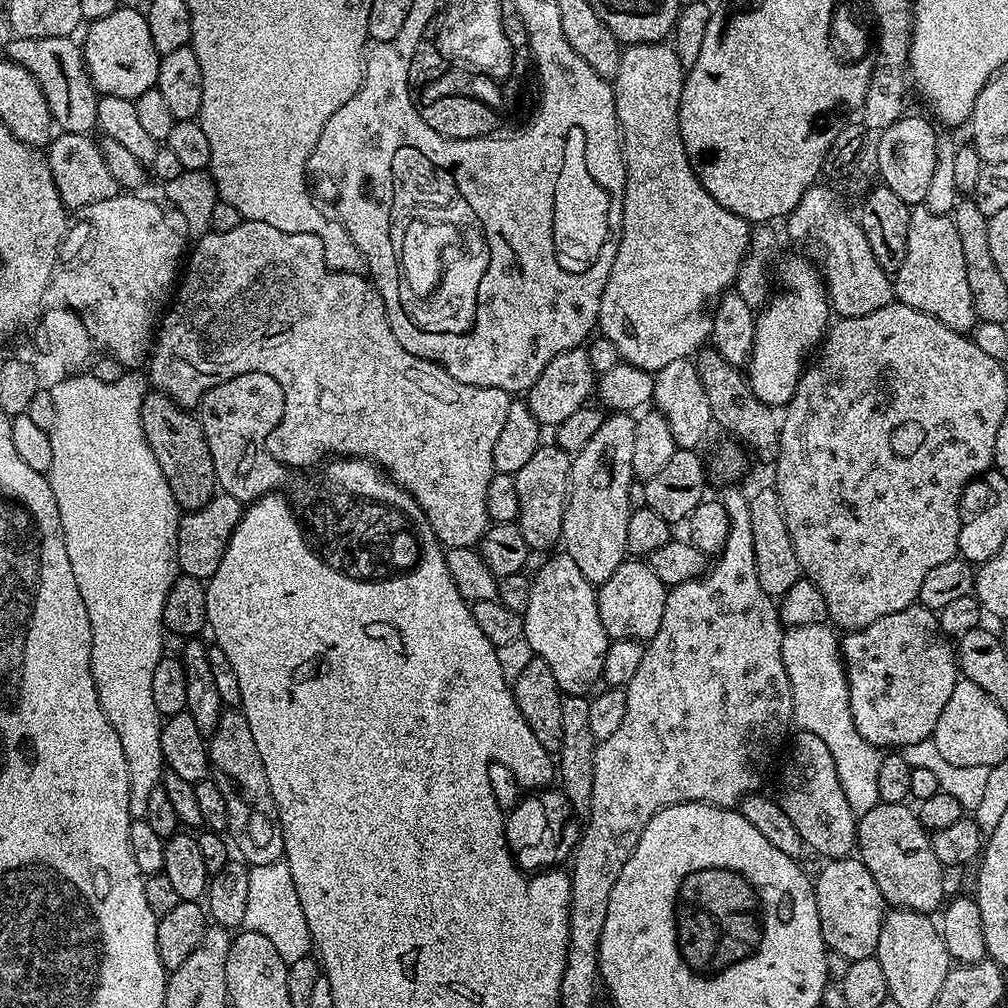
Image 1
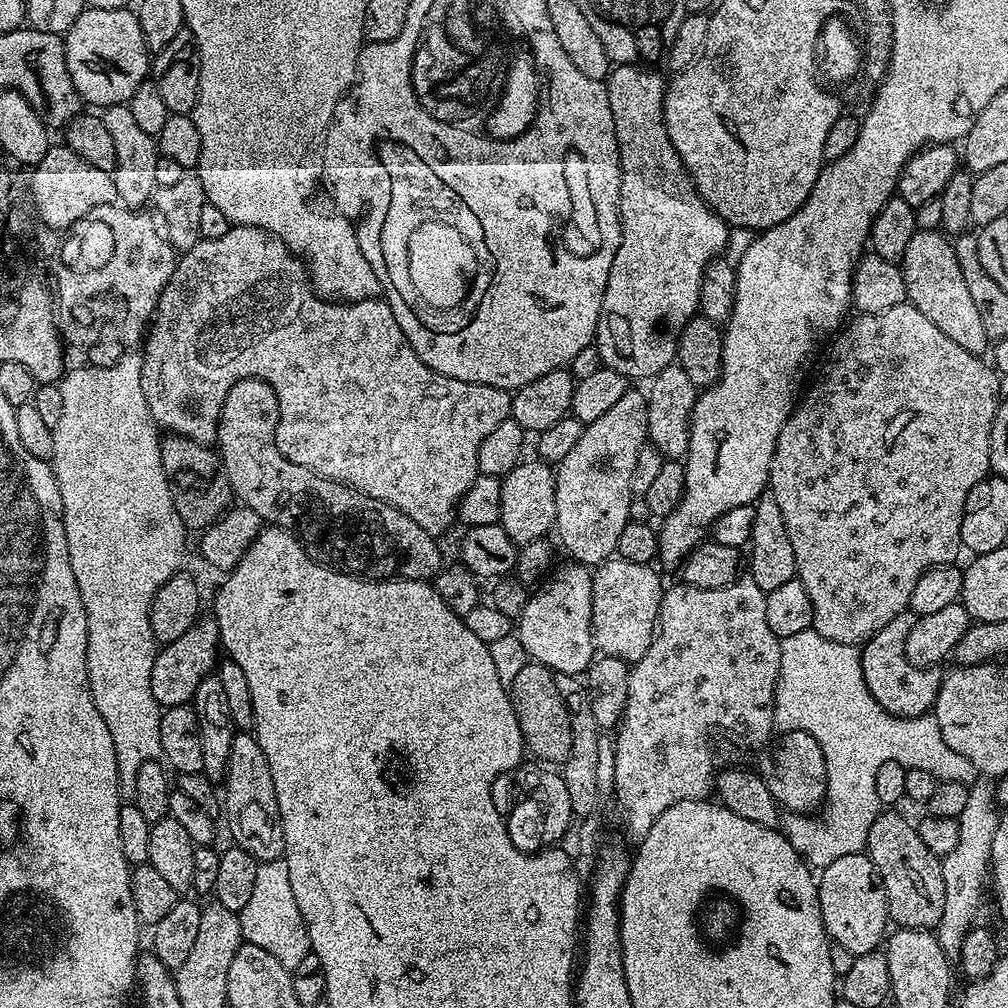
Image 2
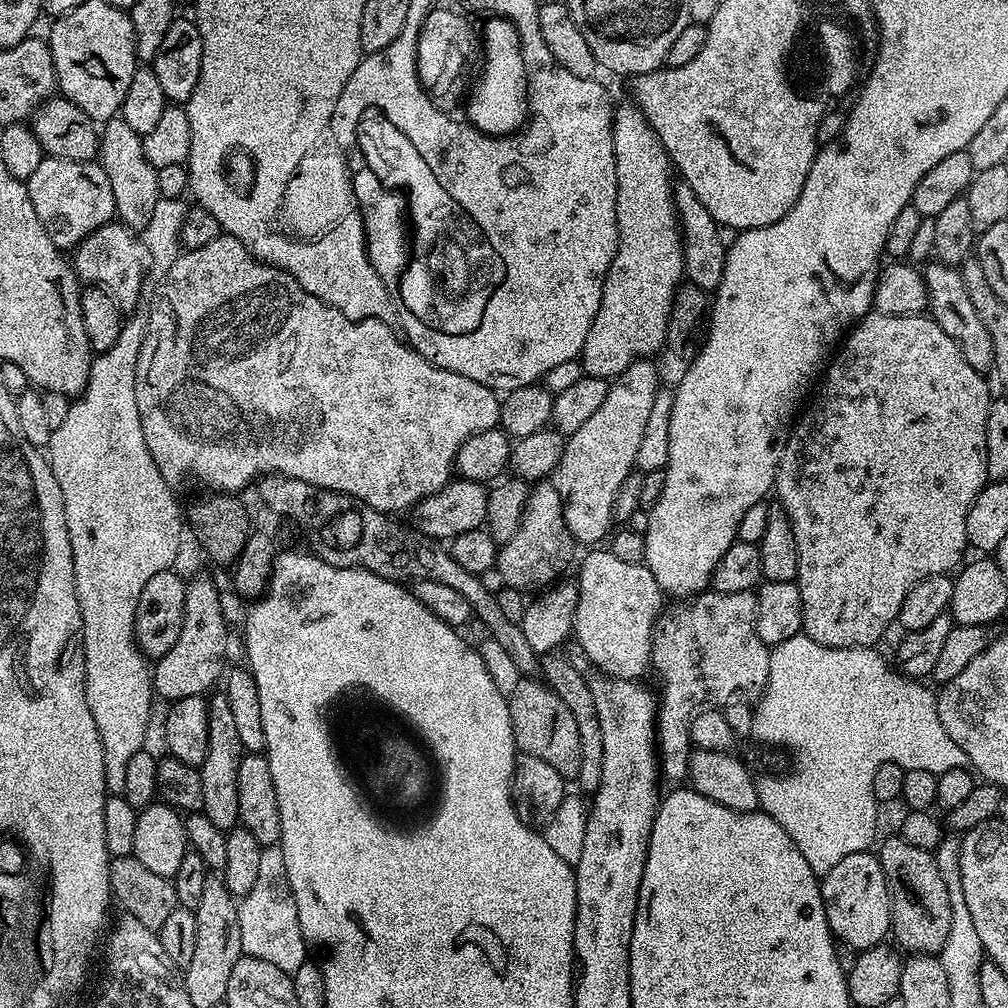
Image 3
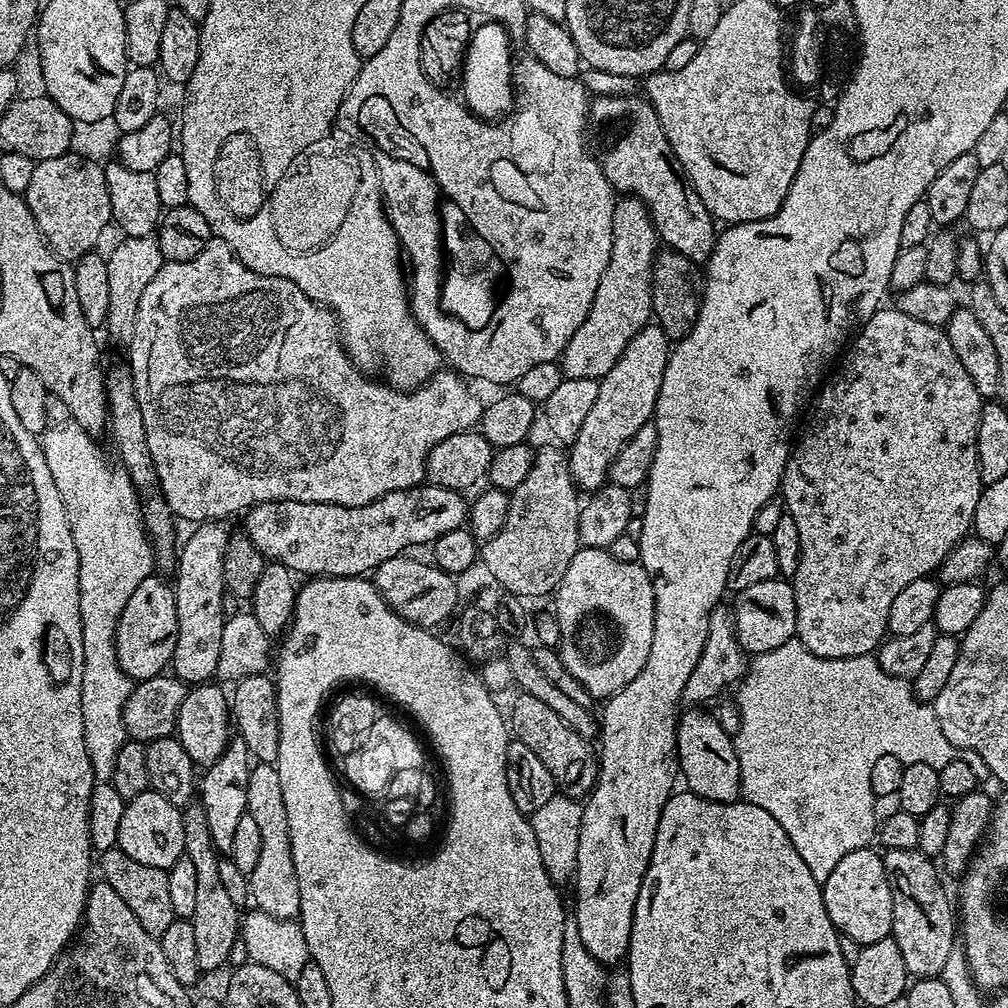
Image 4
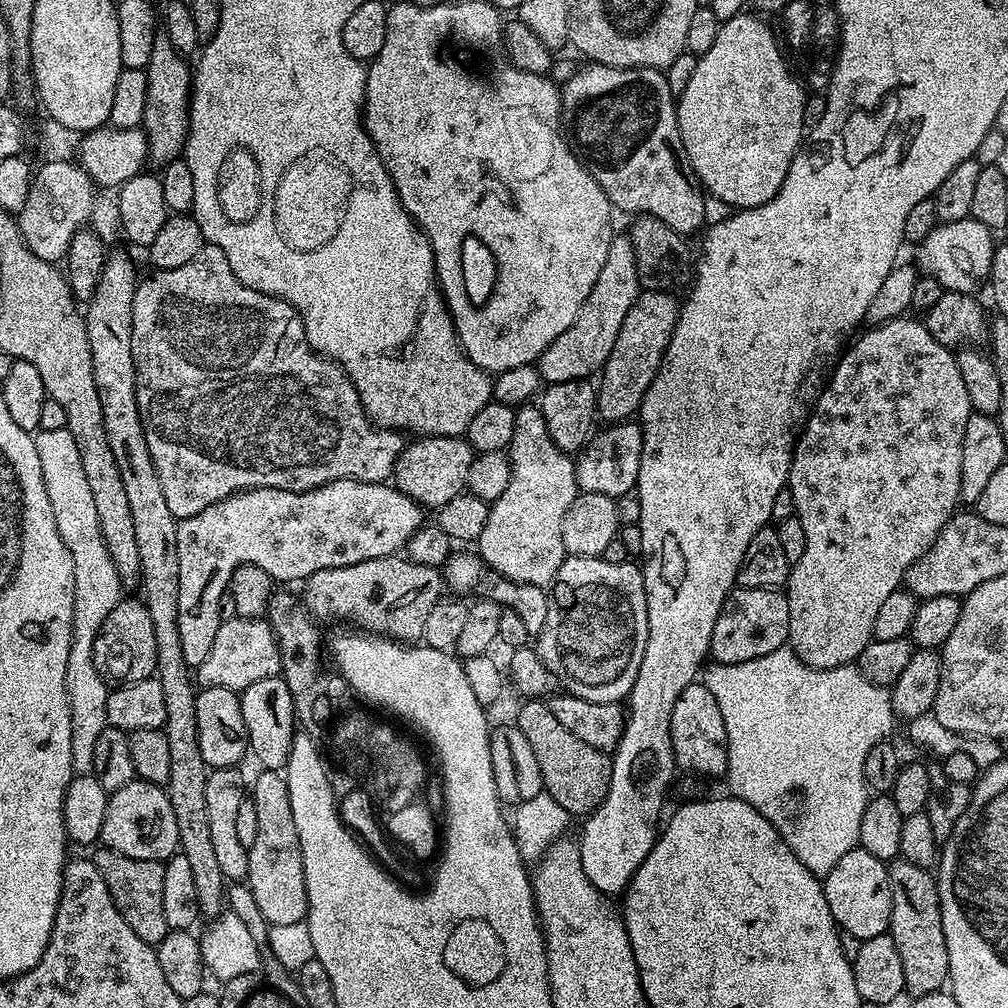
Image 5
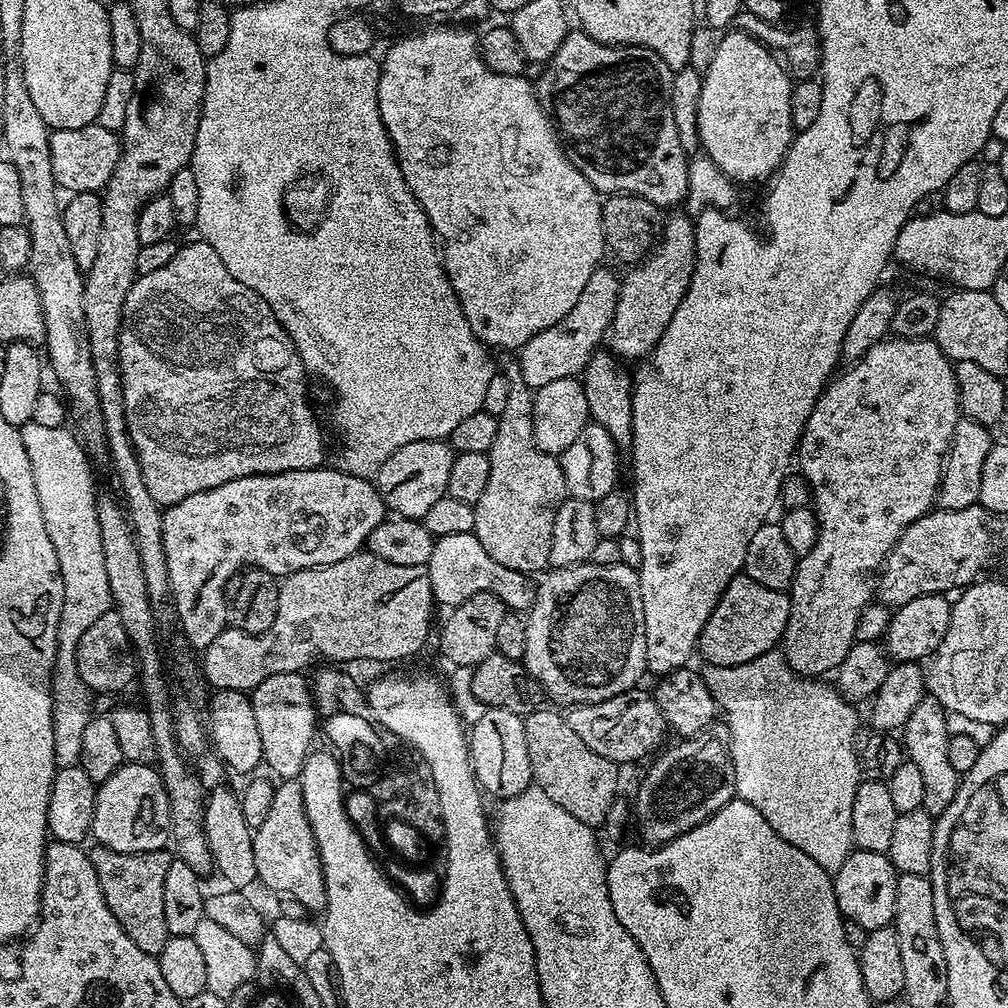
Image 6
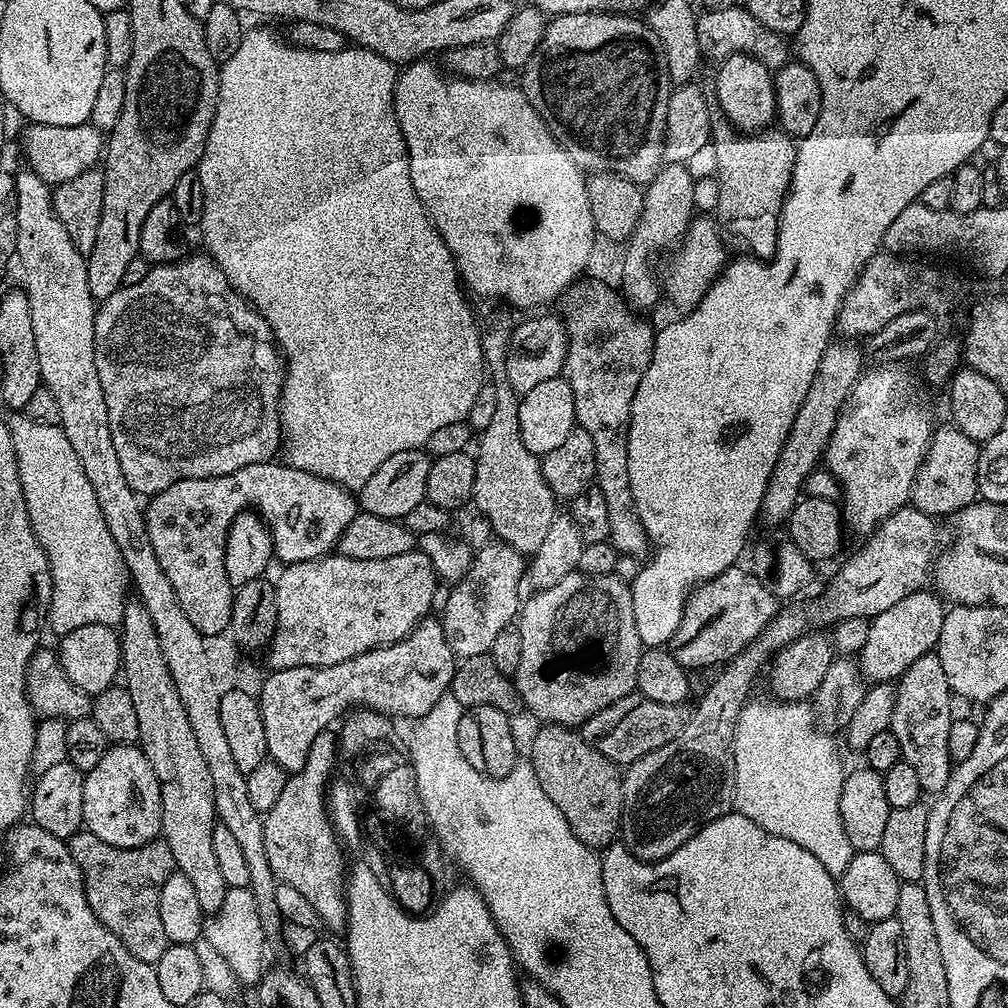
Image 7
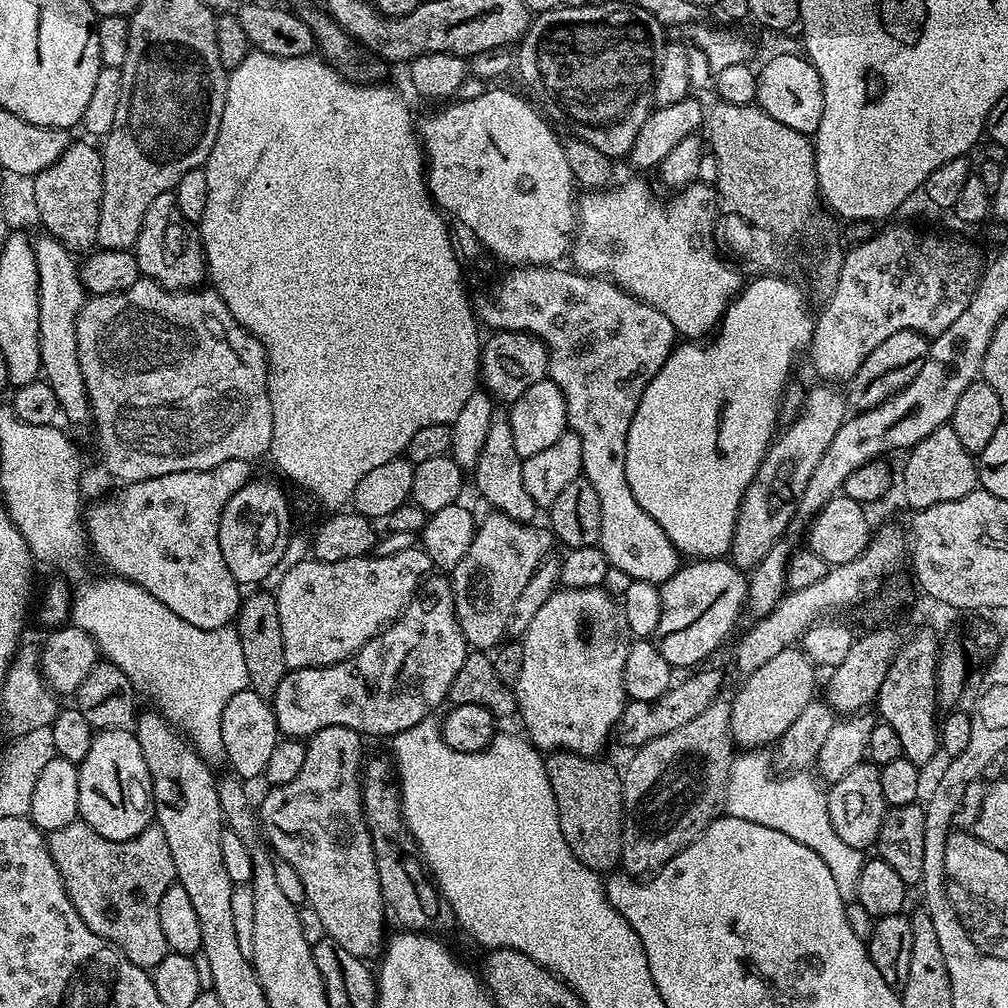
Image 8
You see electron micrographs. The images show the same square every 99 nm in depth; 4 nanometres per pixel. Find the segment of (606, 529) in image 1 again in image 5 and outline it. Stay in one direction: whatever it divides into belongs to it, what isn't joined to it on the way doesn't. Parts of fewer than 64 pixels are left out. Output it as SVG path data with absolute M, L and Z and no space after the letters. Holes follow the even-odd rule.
M641 291L634 306L630 306L630 314L626 314L626 322L622 322L622 330L618 330L614 350L610 350L610 358L598 376L596 414L601 421L628 422L639 413L642 398L662 366L666 346L670 346L680 316L680 304L676 298L670 292Z

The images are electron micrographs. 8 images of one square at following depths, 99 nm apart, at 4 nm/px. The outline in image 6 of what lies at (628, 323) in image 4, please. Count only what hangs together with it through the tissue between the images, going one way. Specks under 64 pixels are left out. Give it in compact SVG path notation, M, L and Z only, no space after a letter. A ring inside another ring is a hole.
M593 267L590 282L586 282L586 290L578 298L574 310L566 314L554 326L534 334L518 349L521 378L530 389L547 386L557 378L567 376L579 377L590 362L590 358L605 343L612 327L614 310L620 293L619 275L615 276L608 268Z

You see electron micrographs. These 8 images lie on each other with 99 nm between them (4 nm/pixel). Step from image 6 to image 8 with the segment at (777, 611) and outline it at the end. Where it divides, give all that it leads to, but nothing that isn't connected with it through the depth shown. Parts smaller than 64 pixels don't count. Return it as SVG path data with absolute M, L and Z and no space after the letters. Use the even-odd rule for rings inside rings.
M728 558L693 559L681 566L665 584L659 585L659 589L660 617L654 633L654 643L662 658L666 658L666 662L676 670L692 670L703 665L707 661L704 659L731 634L740 611L745 611L748 599L748 580L745 573Z

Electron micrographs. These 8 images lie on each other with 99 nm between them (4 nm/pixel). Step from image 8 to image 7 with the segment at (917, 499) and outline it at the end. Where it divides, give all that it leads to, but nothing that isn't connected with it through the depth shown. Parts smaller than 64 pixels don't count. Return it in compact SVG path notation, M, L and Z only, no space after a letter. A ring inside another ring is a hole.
M945 422L941 428L939 425L932 433L922 466L916 471L910 497L911 507L933 518L952 518L966 506L977 503L979 453L980 444L966 438L966 434L962 434L955 424Z

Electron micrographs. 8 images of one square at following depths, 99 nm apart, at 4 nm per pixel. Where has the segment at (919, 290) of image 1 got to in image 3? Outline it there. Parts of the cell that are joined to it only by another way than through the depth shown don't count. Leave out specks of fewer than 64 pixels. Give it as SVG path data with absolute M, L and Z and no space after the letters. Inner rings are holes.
M932 262L923 269L922 275L928 291L927 311L932 319L938 322L938 326L942 326L950 338L956 340L957 346L962 350L962 358L966 358L974 370L991 373L994 368L994 345L990 343L990 333L986 326L982 326L982 318L978 318L974 305L970 303L970 297L966 294L966 282L962 282L959 267Z

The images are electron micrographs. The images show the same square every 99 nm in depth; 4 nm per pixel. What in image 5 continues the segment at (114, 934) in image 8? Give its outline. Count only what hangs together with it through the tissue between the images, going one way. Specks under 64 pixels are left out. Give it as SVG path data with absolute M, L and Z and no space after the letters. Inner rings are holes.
M103 846L97 847L96 850L94 859L98 874L102 874L110 890L110 898L114 898L114 906L118 906L122 918L126 918L130 930L134 930L134 934L138 934L142 942L153 946L160 944L170 930L166 914L162 914L163 863L159 860L126 858L126 854L118 854Z

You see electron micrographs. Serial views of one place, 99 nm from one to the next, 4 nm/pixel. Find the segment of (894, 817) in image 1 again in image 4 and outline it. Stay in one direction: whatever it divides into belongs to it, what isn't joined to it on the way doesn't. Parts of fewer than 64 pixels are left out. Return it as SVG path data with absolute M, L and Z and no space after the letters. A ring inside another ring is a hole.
M919 848L887 849L883 853L886 878L892 891L892 939L898 942L898 950L902 950L902 959L906 961L909 977L939 977L947 958L958 944L958 912L954 900L948 897L944 884L940 881L941 869L933 857L921 852Z

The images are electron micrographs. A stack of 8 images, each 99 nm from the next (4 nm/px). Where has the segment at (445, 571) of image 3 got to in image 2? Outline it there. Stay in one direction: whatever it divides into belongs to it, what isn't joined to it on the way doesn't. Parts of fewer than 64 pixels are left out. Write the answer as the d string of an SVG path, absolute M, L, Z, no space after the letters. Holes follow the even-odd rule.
M239 380L226 396L223 410L220 411L220 427L216 429L215 441L218 443L221 465L232 487L232 495L243 507L254 510L261 521L292 533L312 560L321 559L320 544L325 544L328 547L327 563L340 570L351 569L353 560L360 568L377 568L380 574L384 574L391 566L392 559L400 556L399 575L403 579L431 581L432 575L445 567L444 556L436 545L439 544L437 537L422 530L422 526L418 526L414 518L402 514L402 510L386 502L378 502L378 498L362 494L351 484L320 476L314 470L306 470L306 466L298 466L287 460L276 445L279 417L278 398L264 380Z

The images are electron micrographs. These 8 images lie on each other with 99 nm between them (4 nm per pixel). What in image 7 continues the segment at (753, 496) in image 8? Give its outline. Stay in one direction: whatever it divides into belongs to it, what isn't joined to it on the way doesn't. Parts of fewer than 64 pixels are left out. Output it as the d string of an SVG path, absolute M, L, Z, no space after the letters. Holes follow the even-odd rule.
M844 338L837 339L828 345L828 349L822 354L822 362L818 362L818 374L814 374L814 382L810 382L806 402L802 402L798 418L794 418L794 426L782 446L782 454L778 454L774 474L770 474L770 482L762 498L760 516L768 524L783 525L787 521L788 515L802 498L806 478L811 472L817 471L821 463L830 434L848 403L856 379L865 367L865 353L861 345L859 348L856 344L859 343L849 342Z

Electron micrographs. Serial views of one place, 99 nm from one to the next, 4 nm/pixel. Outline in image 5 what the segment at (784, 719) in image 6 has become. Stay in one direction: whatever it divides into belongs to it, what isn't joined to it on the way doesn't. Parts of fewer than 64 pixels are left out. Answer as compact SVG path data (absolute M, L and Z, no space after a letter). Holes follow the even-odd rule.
M785 646L778 650L770 650L770 654L762 654L762 658L750 658L750 662L741 664L709 663L702 672L702 683L714 694L718 702L718 710L722 710L722 722L726 722L726 738L728 739L728 780L727 791L737 800L746 802L762 814L778 830L778 834L794 850L794 854L812 873L821 878L828 875L838 861L850 850L854 850L860 843L859 830L862 827L863 812L868 806L870 789L864 777L866 766L866 754L876 744L881 743L892 732L892 723L897 723L898 717L892 708L892 693L885 685L876 684L873 680L867 680L859 667L852 664L843 664L840 668L811 668L792 653L791 647Z

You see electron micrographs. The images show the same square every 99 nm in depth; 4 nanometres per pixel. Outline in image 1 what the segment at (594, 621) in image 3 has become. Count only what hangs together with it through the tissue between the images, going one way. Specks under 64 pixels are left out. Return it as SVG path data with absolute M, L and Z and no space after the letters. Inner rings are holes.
M628 558L624 563L606 578L606 582L599 585L596 593L597 610L601 616L602 626L606 634L616 642L647 642L654 634L658 634L658 626L662 626L662 610L666 606L668 588L658 578L658 574L648 562L640 558Z

